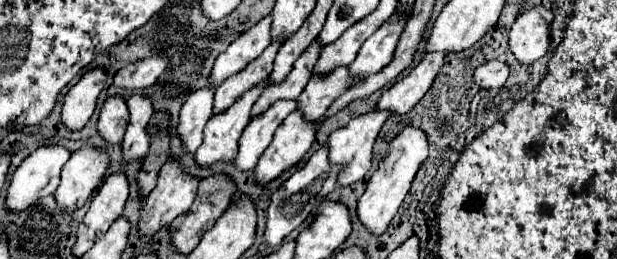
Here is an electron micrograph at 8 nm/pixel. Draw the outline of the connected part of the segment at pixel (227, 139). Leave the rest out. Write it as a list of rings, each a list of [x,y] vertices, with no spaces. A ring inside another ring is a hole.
[[[269,79],[245,91],[227,111],[213,115],[205,125],[203,145],[197,149],[195,159],[199,165],[213,165],[217,161],[231,161],[237,157],[239,135],[251,121],[251,107],[263,89],[269,85]]]

